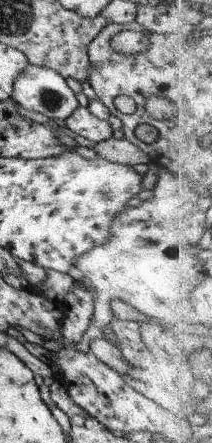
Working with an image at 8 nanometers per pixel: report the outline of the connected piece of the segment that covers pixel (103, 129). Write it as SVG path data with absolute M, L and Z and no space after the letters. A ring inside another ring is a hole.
M77 106L63 121L64 127L96 144L111 138L112 130L105 120L95 118L87 108Z

